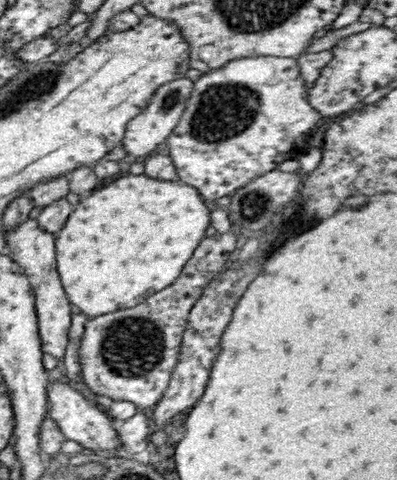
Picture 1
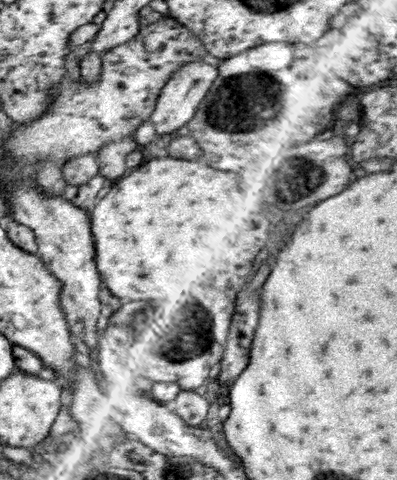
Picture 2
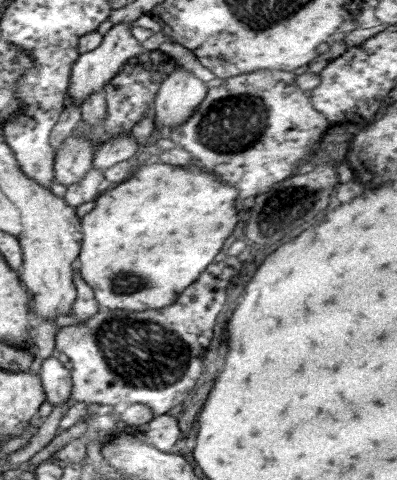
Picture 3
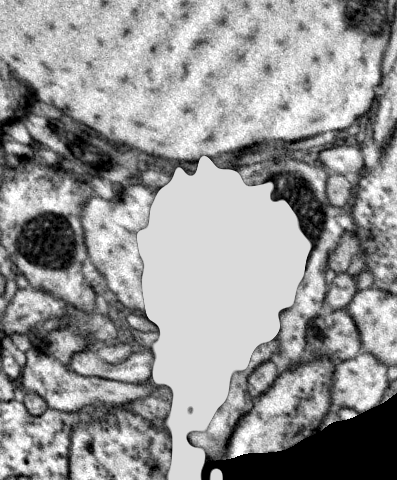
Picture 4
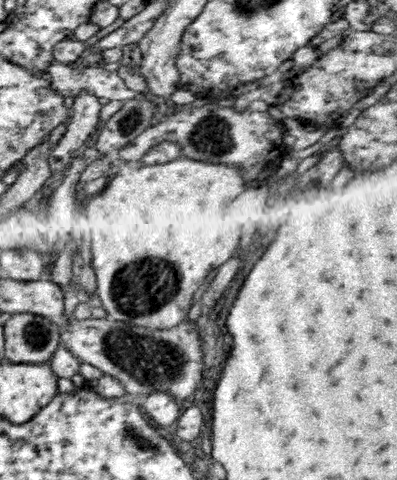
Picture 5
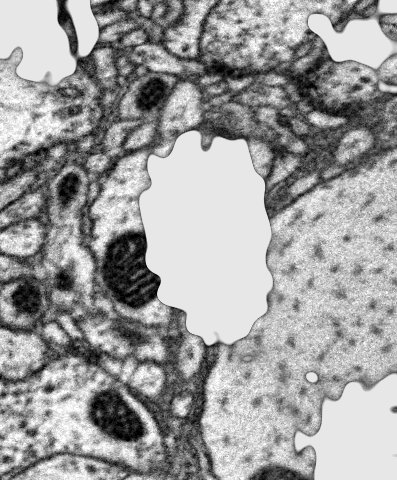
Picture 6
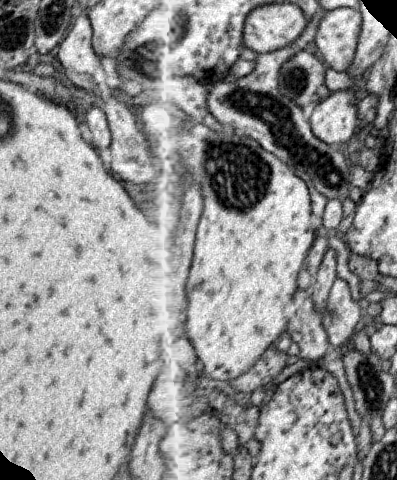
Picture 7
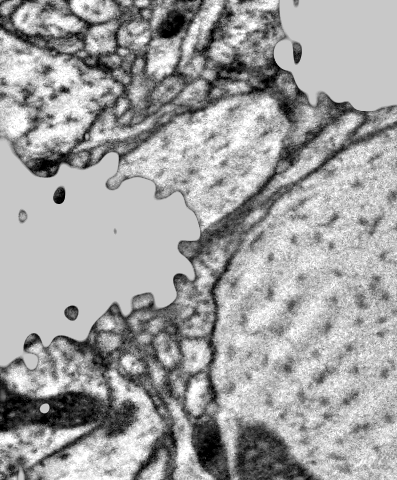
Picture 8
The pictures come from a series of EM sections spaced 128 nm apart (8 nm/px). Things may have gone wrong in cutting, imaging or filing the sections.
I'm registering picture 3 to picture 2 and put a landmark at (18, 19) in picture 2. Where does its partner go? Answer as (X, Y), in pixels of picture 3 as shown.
(15, 30)

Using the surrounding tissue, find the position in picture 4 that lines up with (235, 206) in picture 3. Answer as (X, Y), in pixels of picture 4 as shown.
(120, 199)

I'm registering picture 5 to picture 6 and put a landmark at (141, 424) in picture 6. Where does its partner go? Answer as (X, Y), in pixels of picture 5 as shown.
(155, 439)

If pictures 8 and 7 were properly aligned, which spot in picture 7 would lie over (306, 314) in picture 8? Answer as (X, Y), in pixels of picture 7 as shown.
(69, 266)

